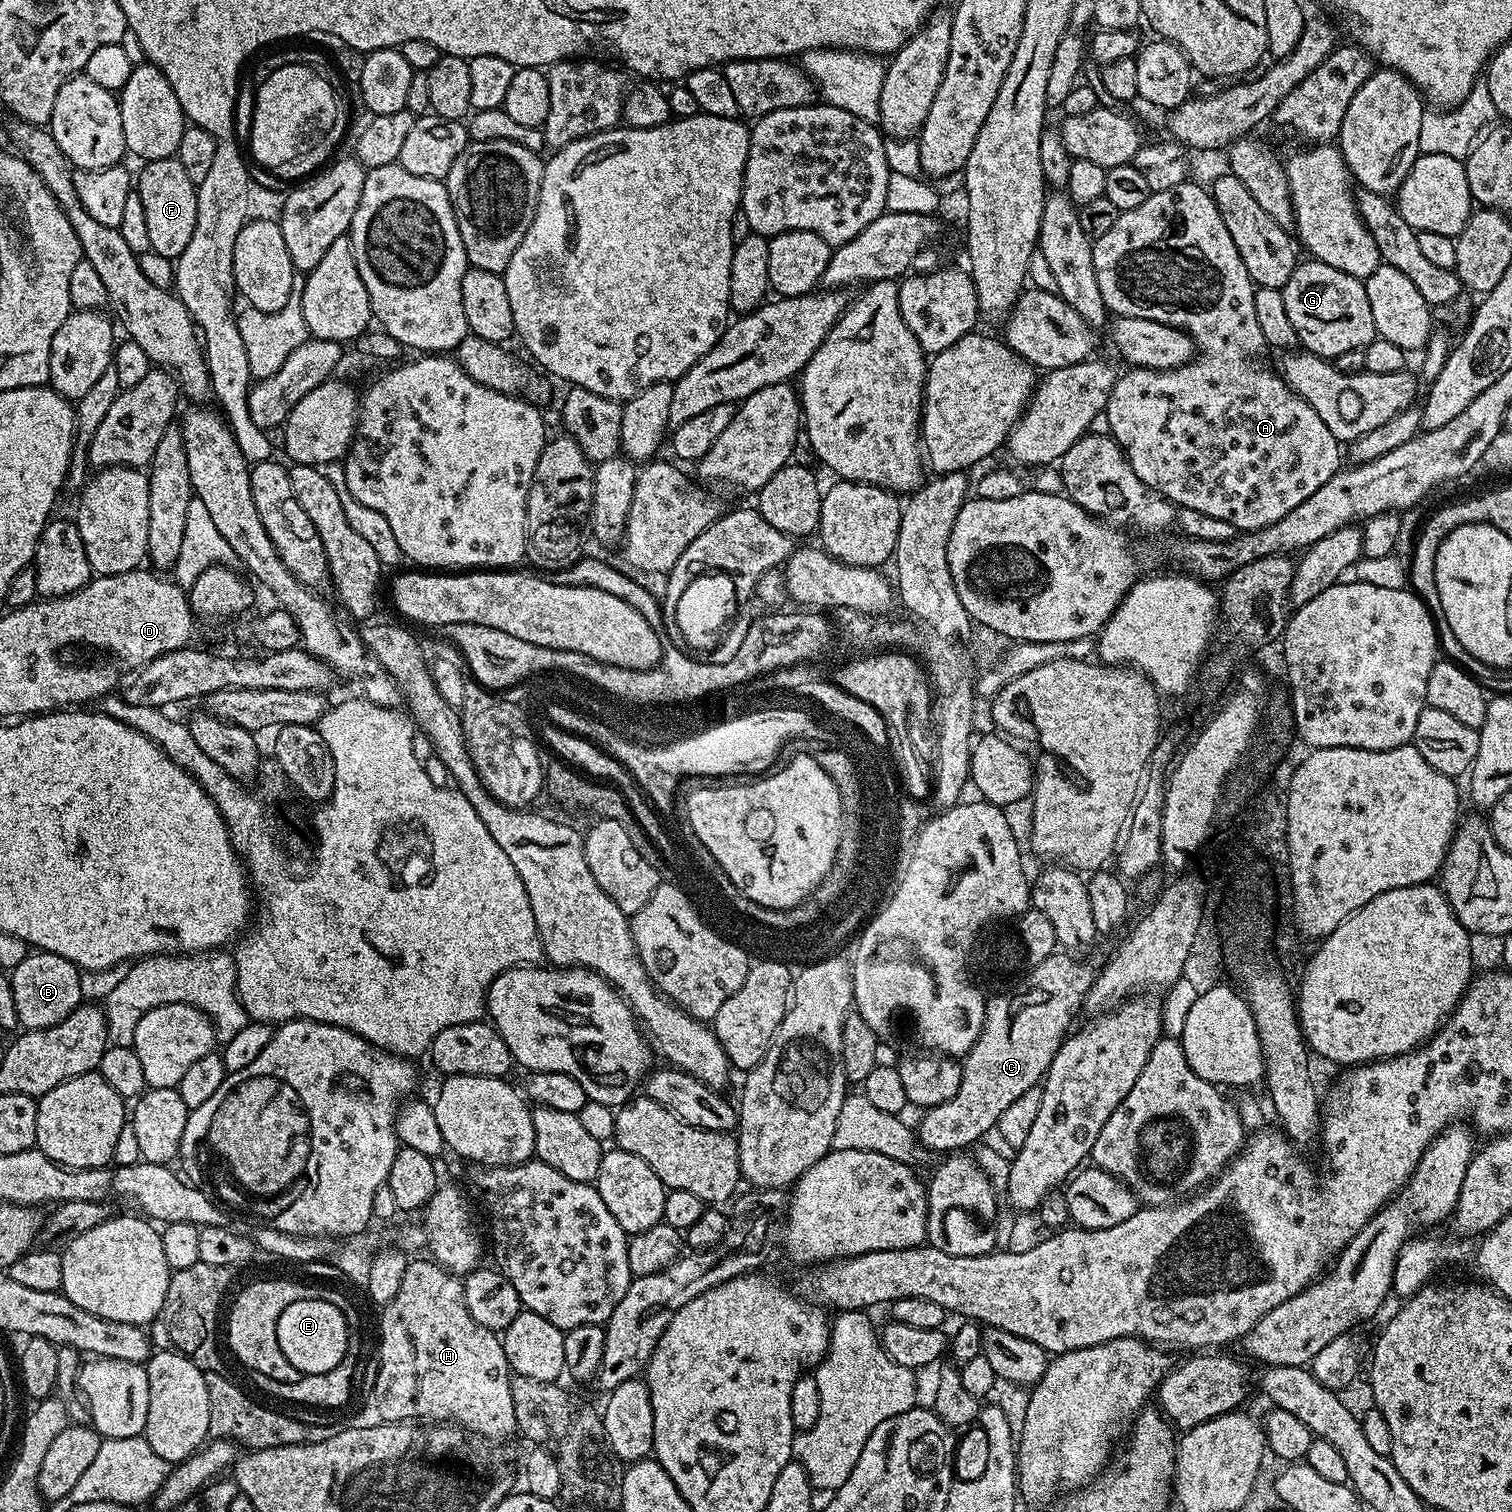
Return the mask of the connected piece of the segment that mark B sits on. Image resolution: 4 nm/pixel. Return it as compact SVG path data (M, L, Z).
M29 951L18 966L11 969L10 979L14 992L14 1007L18 1010L20 1028L31 1030L33 1028L49 1028L62 1018L66 1018L74 1009L79 1008L82 997L79 990L81 969L71 964L53 952Z

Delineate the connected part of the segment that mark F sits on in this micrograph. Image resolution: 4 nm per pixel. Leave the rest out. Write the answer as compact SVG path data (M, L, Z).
M175 158L149 160L143 167L140 176L138 172L135 177L134 191L142 198L150 246L153 252L175 261L182 254L182 250L186 250L190 237L194 235L194 222L198 218L197 185L190 182L186 170L182 170L180 161Z

